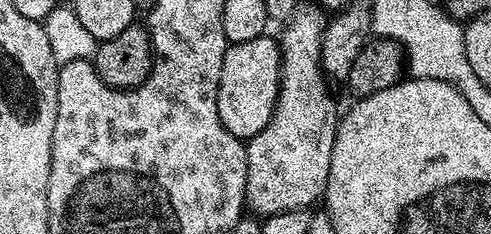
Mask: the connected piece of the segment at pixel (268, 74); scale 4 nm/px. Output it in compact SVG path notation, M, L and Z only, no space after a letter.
M265 34L258 38L250 38L250 42L229 44L222 58L222 76L218 78L218 118L222 118L222 126L230 130L239 140L249 141L270 122L272 111L276 105L277 90L280 88L280 46L275 35Z

